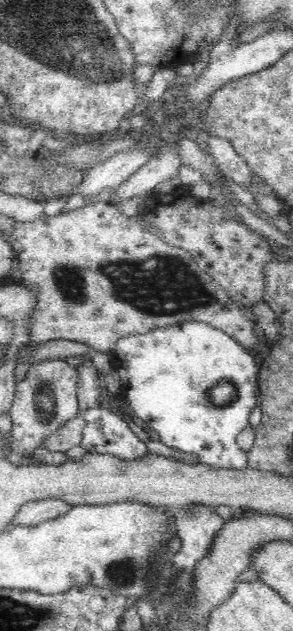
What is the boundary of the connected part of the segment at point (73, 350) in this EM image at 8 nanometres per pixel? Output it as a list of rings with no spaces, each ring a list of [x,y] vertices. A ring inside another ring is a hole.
[[[50,340],[45,344],[34,344],[27,342],[17,353],[17,364],[28,362],[30,366],[42,364],[46,361],[53,361],[54,358],[76,357],[77,355],[88,355],[88,351],[93,347],[88,347],[80,341],[70,340]]]

